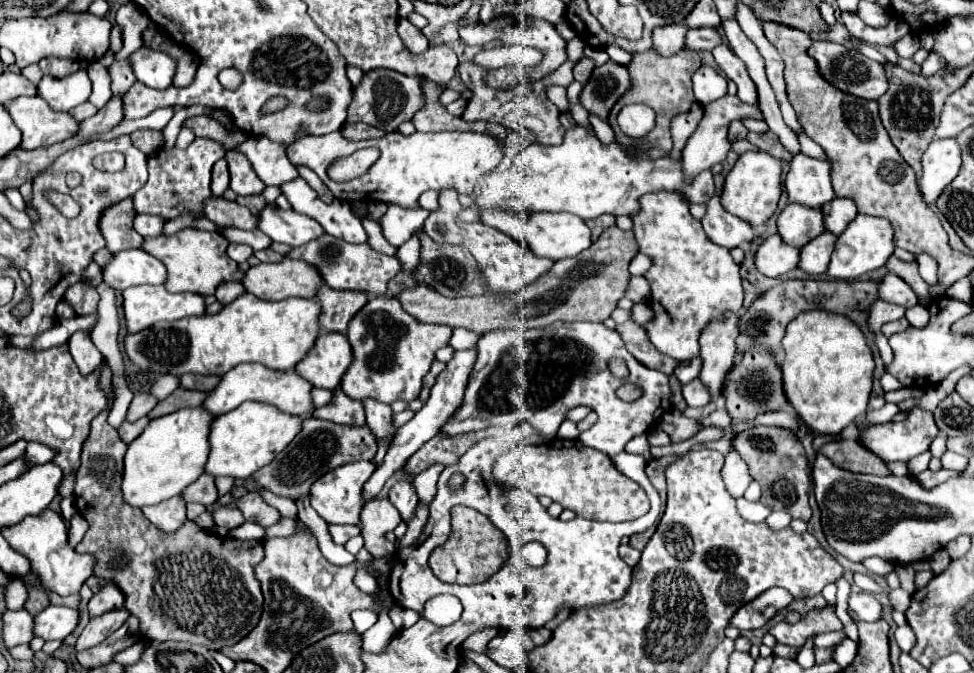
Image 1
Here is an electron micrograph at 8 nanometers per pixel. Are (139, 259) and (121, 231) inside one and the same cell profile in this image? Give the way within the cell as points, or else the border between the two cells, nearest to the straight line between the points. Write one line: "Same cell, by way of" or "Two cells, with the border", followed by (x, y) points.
Two cells, with the border (114, 255), (121, 253), (123, 250), (137, 249), (142, 247)

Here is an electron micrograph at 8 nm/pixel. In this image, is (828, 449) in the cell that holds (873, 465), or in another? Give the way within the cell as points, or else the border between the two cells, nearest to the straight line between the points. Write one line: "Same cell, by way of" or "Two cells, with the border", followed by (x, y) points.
Same cell, by way of (849, 456)

